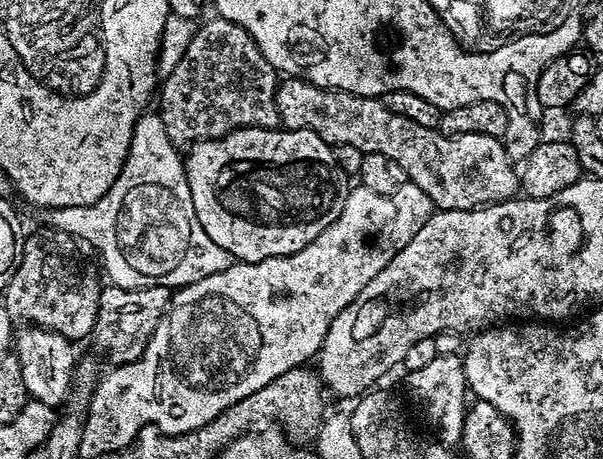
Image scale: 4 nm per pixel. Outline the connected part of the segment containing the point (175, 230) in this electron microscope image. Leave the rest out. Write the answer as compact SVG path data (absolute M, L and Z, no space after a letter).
M143 114L137 119L125 165L109 191L109 204L105 204L105 208L93 208L93 212L69 212L69 216L61 216L61 220L69 220L69 224L65 224L65 232L70 236L81 242L86 240L91 247L97 248L112 287L163 286L176 290L186 288L191 282L199 282L199 278L207 278L207 274L219 274L219 270L227 270L231 257L227 250L223 250L223 246L211 242L207 230L203 230L195 214L195 202L191 198L191 186L185 173L182 153L167 136L160 115L149 115Z

